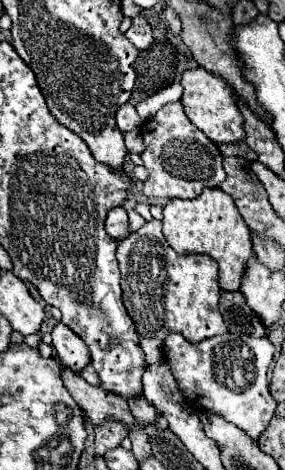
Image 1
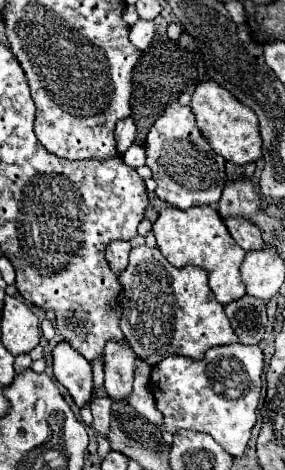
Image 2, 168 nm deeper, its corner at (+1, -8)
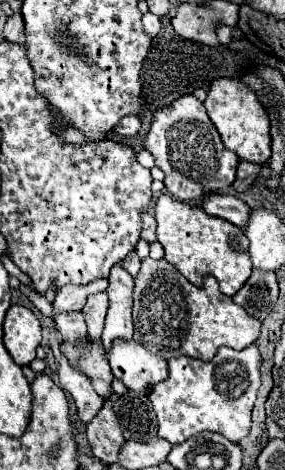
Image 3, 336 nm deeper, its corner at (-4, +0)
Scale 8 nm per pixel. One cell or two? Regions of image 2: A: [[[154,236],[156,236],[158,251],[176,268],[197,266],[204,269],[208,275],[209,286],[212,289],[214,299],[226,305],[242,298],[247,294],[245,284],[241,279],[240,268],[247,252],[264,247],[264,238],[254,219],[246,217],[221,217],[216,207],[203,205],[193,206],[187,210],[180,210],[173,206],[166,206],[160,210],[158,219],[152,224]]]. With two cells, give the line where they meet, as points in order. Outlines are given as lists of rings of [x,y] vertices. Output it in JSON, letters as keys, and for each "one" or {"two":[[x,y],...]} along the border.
{"A":{"two":[[223,218],[223,222],[231,237],[246,252]]}}

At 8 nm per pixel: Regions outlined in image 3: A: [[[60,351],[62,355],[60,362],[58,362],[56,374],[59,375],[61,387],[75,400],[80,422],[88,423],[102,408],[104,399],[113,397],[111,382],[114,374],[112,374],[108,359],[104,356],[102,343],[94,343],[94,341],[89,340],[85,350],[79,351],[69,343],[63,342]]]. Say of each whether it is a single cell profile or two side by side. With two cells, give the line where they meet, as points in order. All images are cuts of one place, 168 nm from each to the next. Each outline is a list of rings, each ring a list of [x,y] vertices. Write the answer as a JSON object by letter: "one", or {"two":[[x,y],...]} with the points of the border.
{"A":{"two":[[62,355],[89,378],[94,389],[104,398]]}}

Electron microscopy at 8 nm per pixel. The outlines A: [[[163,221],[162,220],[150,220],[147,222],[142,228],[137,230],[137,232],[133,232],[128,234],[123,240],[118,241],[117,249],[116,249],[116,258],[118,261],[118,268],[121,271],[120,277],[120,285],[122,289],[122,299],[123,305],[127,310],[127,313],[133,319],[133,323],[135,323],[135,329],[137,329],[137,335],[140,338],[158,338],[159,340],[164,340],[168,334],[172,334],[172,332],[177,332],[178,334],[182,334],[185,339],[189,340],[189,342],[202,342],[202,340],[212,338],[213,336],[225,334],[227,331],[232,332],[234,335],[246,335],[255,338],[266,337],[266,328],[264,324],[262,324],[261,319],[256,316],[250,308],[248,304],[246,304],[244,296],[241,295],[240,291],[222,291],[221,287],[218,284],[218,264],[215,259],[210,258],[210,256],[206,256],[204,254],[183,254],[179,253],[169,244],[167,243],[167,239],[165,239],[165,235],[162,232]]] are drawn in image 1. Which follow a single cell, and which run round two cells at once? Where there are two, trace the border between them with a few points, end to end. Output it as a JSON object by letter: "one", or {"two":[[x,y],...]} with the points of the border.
{"A":{"two":[[222,291],[219,294],[217,305],[220,316],[228,330]]}}

